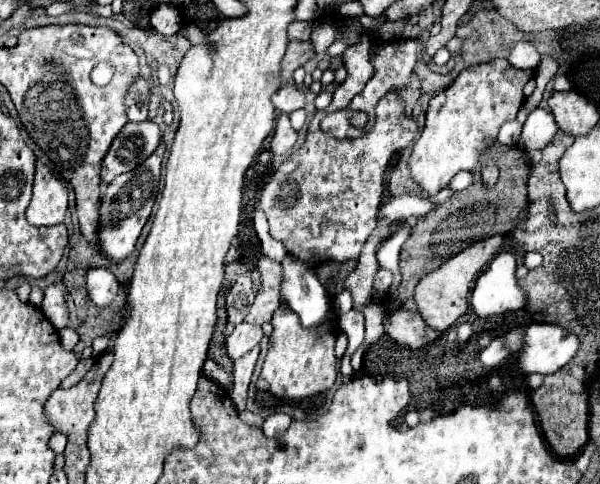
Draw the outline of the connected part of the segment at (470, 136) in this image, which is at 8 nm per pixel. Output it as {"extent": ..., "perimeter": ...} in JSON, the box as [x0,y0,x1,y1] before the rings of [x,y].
{"extent":[408,58,534,196],"perimeter":[[[500,58],[462,70],[444,92],[430,100],[424,130],[408,160],[410,176],[424,196],[436,196],[458,172],[472,170],[478,164],[480,154],[496,140],[500,126],[516,118],[524,104],[522,88],[530,78],[534,78],[534,70],[518,70]]]}

